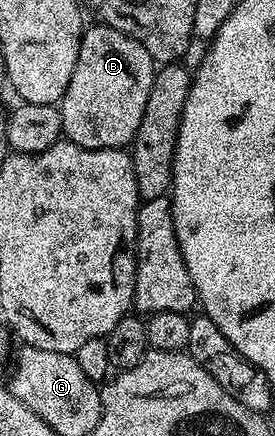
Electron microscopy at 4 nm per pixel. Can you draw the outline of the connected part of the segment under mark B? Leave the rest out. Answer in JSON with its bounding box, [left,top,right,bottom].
[59,24,154,150]

